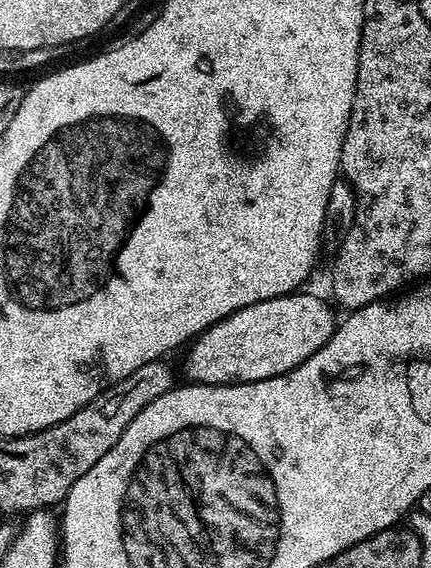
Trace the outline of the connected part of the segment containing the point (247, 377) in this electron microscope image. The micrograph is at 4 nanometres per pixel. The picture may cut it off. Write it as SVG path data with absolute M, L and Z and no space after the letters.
M293 293L290 295L283 295L282 297L267 299L266 301L258 301L254 305L246 305L246 309L238 309L230 317L218 321L212 327L207 327L201 335L196 336L196 338L192 340L190 346L183 352L183 355L185 354L185 380L187 380L188 383L214 383L217 385L223 385L226 383L253 383L254 381L262 381L263 379L269 379L270 377L278 377L282 373L286 373L290 369L302 365L302 361L314 357L314 353L318 353L318 349L322 349L322 345L326 345L326 341L330 341L330 337L336 332L338 319L337 316L332 316L331 309L328 308L318 296L304 294L305 293Z

